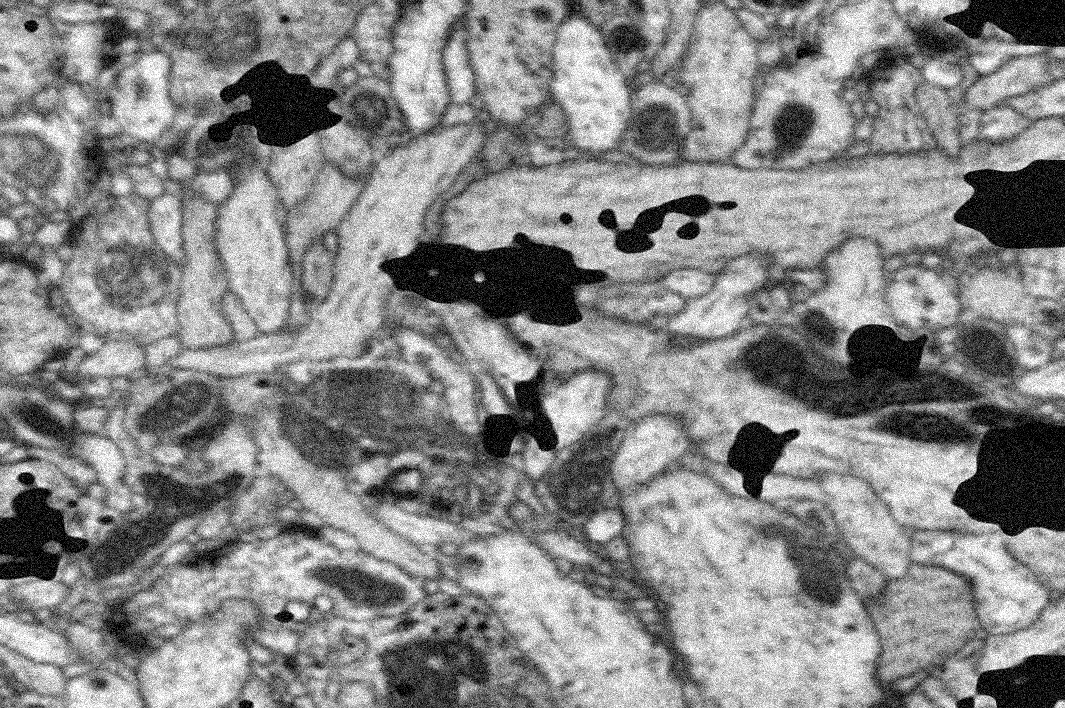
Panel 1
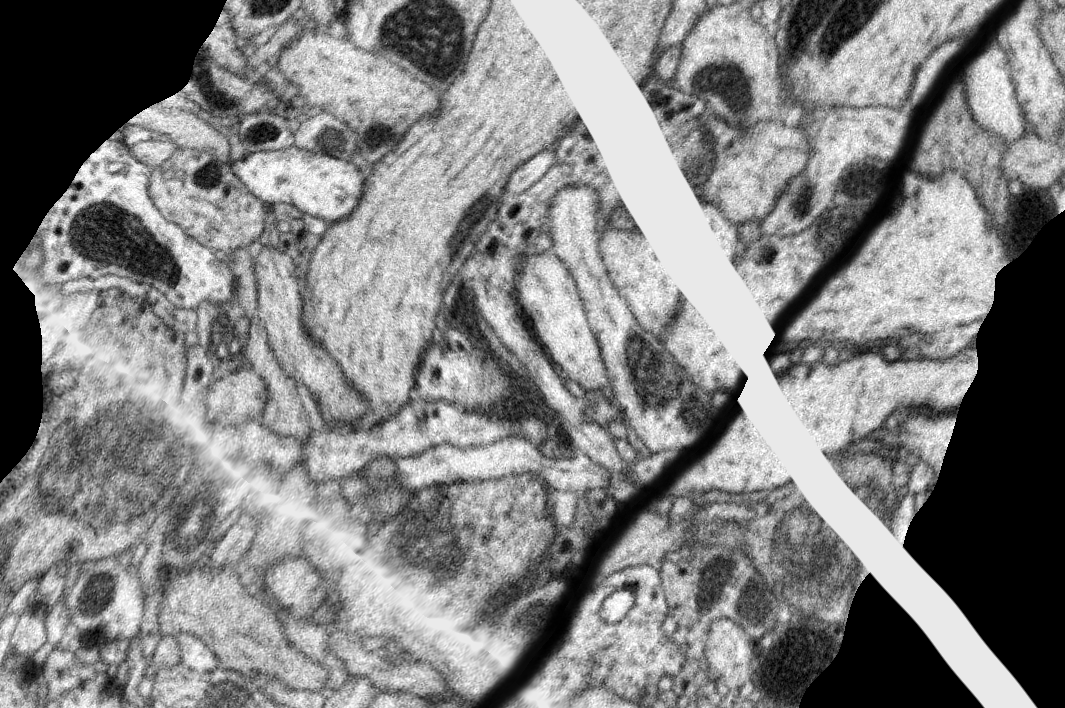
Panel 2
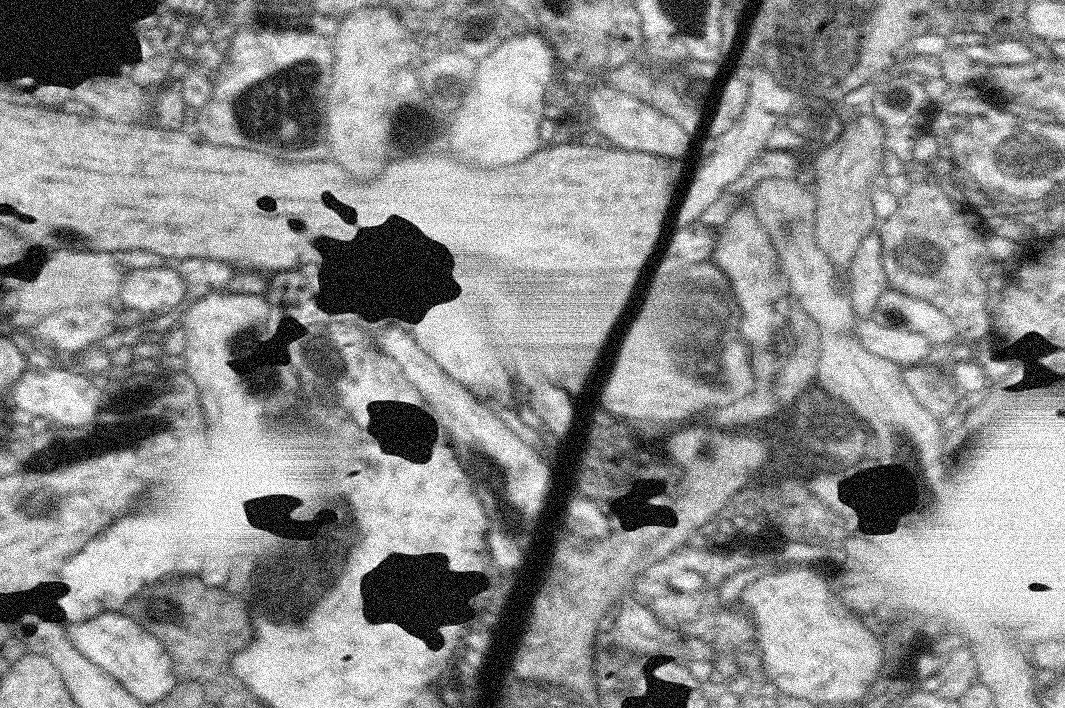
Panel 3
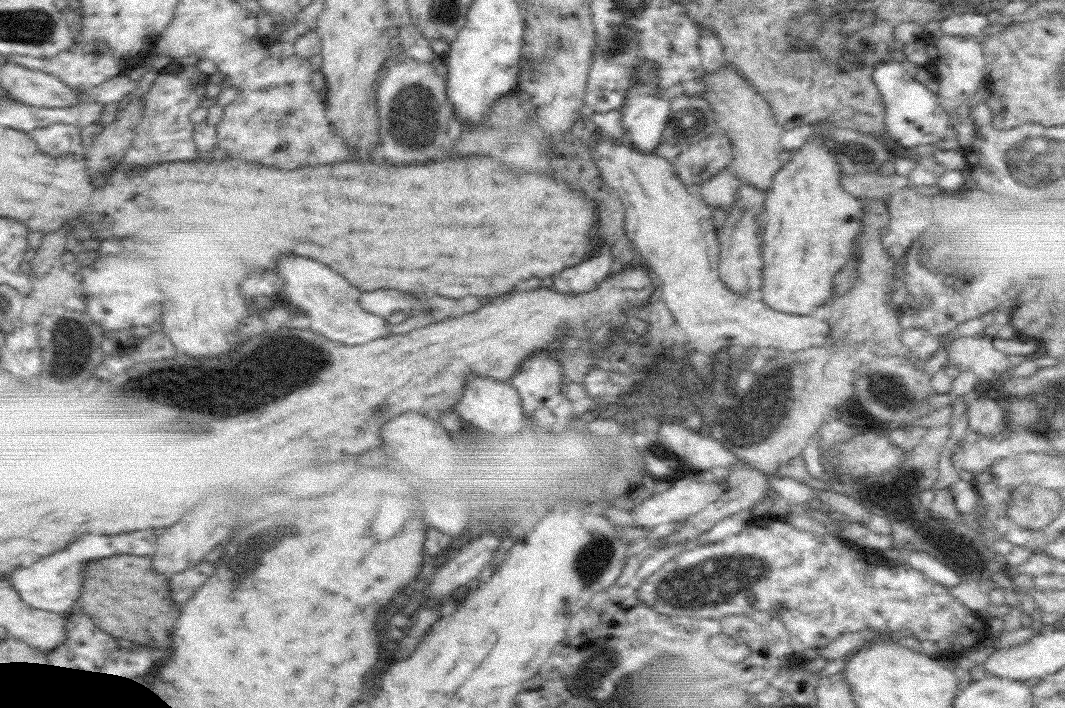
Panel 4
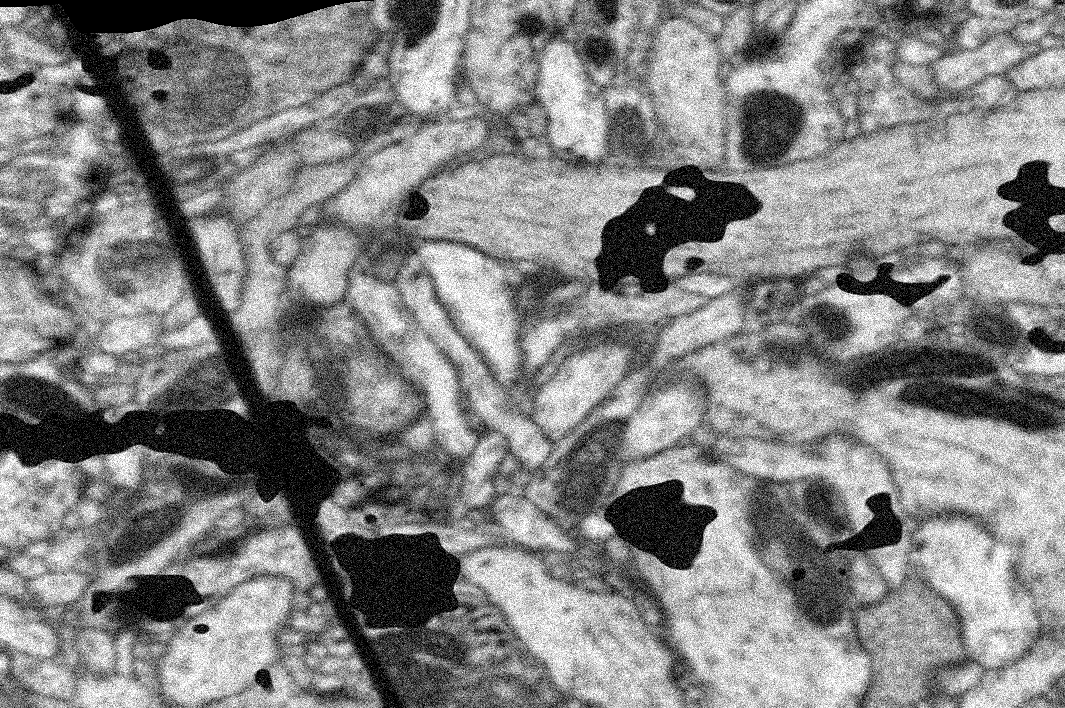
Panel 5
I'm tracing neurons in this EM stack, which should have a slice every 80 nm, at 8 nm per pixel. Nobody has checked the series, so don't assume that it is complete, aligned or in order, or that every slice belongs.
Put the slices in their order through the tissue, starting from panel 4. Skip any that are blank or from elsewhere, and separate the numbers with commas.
4, 1, 5, 2, 3

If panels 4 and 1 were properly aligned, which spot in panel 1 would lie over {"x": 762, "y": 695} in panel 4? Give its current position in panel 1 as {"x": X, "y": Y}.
{"x": 317, "y": 697}

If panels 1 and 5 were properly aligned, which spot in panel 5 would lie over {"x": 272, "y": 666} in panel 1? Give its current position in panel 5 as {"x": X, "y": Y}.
{"x": 289, "y": 648}

